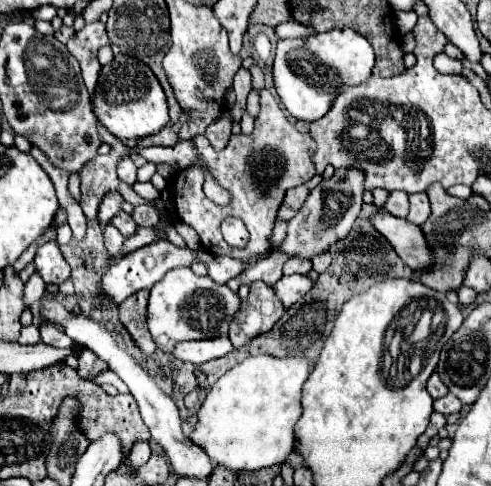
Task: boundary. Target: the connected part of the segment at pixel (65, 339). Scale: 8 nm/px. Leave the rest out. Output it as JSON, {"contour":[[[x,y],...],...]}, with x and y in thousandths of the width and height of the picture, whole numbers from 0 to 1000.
{"contour":[[[90,665],[81,673],[81,693],[86,693],[86,702],[94,702],[98,710],[118,714],[118,718],[147,718],[155,710],[138,689],[130,689],[130,681],[122,681],[118,673],[110,673],[102,665]]]}

